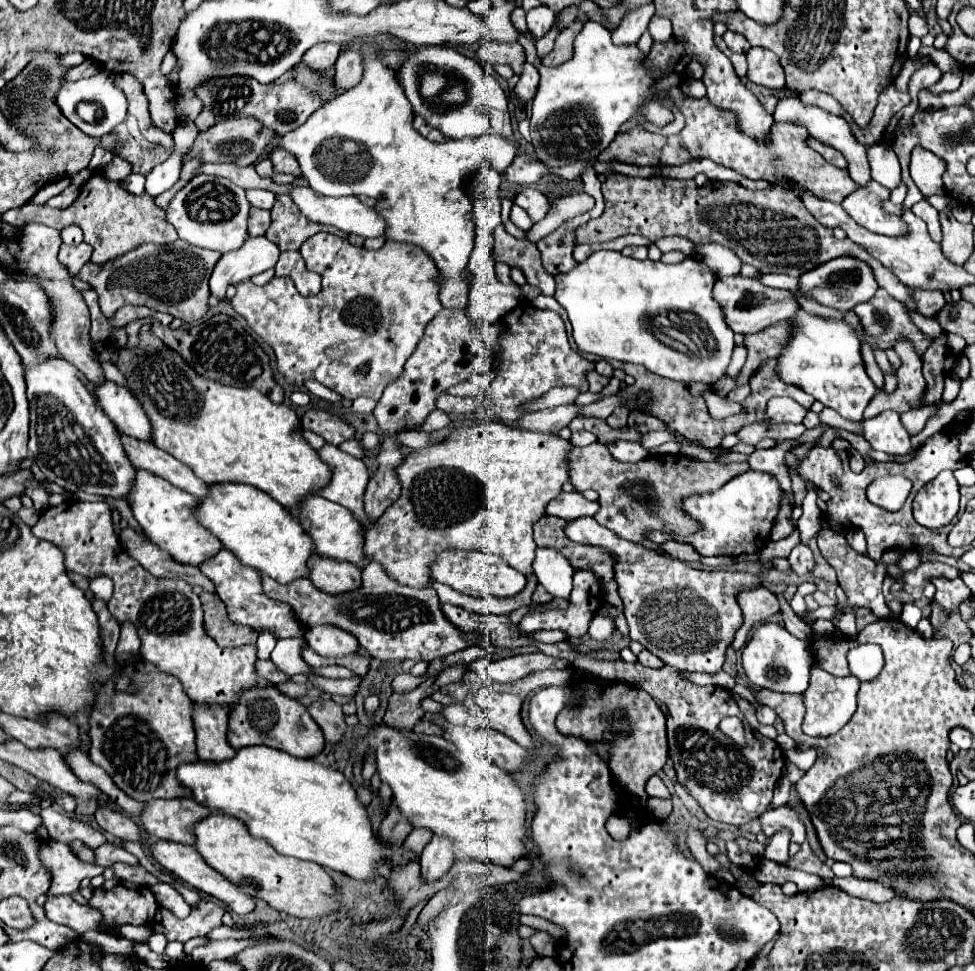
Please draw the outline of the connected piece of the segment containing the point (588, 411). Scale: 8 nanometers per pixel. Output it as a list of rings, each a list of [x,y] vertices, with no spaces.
[[[606,396],[594,404],[586,404],[586,406],[580,406],[580,416],[586,416],[586,418],[600,418],[600,420],[606,420],[612,410],[620,404],[620,398],[618,396]]]

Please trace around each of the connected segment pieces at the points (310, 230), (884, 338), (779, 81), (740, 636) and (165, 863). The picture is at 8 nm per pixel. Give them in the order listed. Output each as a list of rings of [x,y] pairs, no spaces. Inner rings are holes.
[[[282,194],[276,198],[276,204],[272,208],[272,224],[266,232],[266,238],[270,242],[274,242],[281,252],[298,251],[306,238],[310,238],[312,234],[322,232],[322,230],[336,234],[340,238],[348,236],[346,232],[338,230],[338,228],[310,222],[296,210],[296,204],[292,202],[292,198],[288,194]]]
[[[878,288],[874,298],[864,304],[858,304],[854,308],[854,312],[858,314],[866,334],[870,338],[874,338],[874,342],[880,344],[882,350],[892,346],[898,334],[908,334],[908,332],[910,332],[910,340],[914,342],[920,356],[932,342],[932,338],[924,336],[912,324],[912,320],[908,318],[908,314],[904,310],[904,304],[900,304],[898,300],[888,296],[888,292],[884,292],[884,288]]]
[[[750,48],[748,56],[748,74],[746,78],[754,84],[762,84],[772,90],[782,90],[786,86],[784,70],[780,68],[778,58],[764,48]]]
[[[756,586],[756,588],[742,588],[738,592],[738,604],[742,608],[744,614],[744,624],[742,628],[736,632],[736,638],[732,642],[732,646],[736,650],[740,650],[746,642],[746,636],[750,632],[750,628],[762,620],[766,620],[768,616],[776,614],[780,610],[780,604],[776,600],[776,596],[764,588],[764,586]]]
[[[158,840],[156,844],[150,846],[150,852],[152,852],[152,858],[172,876],[176,876],[178,880],[182,880],[184,884],[192,886],[194,890],[200,890],[200,892],[206,892],[218,900],[222,900],[224,904],[228,904],[230,910],[234,910],[236,914],[248,914],[254,910],[254,902],[248,894],[240,892],[238,886],[234,886],[232,882],[228,882],[224,876],[220,876],[216,870],[212,870],[202,858],[200,854],[196,852],[194,846],[182,846],[178,842],[170,842],[170,840]]]

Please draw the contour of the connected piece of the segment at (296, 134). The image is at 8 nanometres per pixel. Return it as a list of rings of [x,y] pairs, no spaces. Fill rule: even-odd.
[[[362,42],[358,52],[362,54],[362,66],[364,66],[362,80],[348,92],[336,96],[332,102],[318,108],[300,128],[282,136],[278,146],[296,154],[302,174],[316,192],[326,196],[364,194],[374,198],[376,200],[374,210],[380,212],[380,216],[386,222],[386,240],[406,242],[406,244],[410,242],[422,248],[436,262],[440,270],[442,306],[448,310],[464,310],[468,306],[468,284],[462,278],[462,270],[466,268],[468,256],[472,254],[472,200],[462,188],[464,176],[488,166],[498,172],[506,170],[514,160],[514,156],[518,154],[518,146],[516,142],[492,134],[480,138],[448,140],[442,144],[430,142],[412,128],[414,120],[412,106],[404,96],[400,84],[396,82],[394,70],[390,70],[382,62],[378,46],[374,42]]]

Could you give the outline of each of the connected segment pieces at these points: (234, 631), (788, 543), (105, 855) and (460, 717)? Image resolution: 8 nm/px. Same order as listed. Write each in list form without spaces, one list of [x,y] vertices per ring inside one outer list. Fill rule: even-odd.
[[[202,592],[200,602],[204,610],[204,630],[218,646],[242,646],[256,642],[256,630],[232,624],[232,620],[228,620],[226,606],[218,596]]]
[[[794,530],[788,538],[780,540],[780,542],[768,542],[760,552],[758,552],[758,558],[760,562],[772,562],[774,558],[788,558],[788,552],[800,544],[800,536],[798,536],[798,530]]]
[[[104,844],[104,846],[96,848],[94,852],[96,852],[96,864],[100,864],[104,868],[112,866],[114,862],[126,862],[126,864],[132,864],[132,866],[140,866],[140,860],[134,854],[126,852],[122,846]]]
[[[446,704],[440,710],[440,716],[452,724],[466,724],[468,722],[468,712],[460,704]]]

